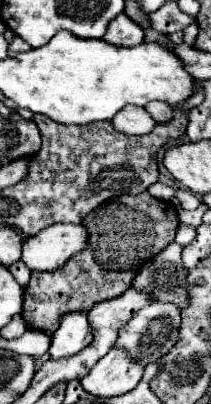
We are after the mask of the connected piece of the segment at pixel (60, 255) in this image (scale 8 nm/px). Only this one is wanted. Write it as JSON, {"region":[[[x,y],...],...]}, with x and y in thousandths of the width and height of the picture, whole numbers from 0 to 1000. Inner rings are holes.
{"region":[[[256,554],[104,604],[104,649],[142,668],[265,668],[408,609],[417,574],[389,554]]]}

